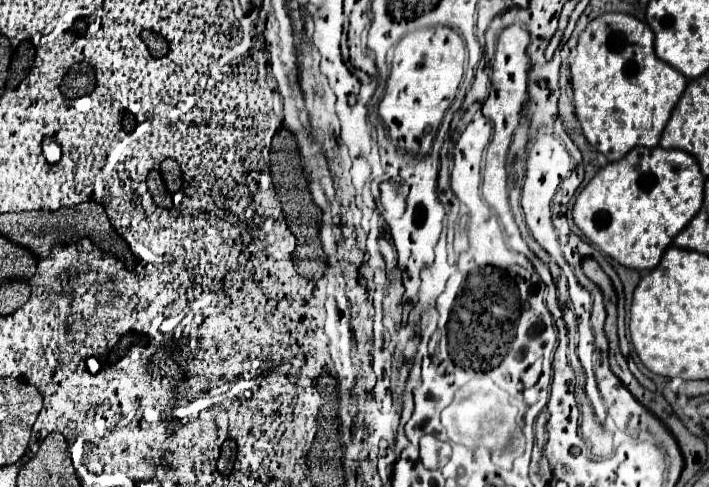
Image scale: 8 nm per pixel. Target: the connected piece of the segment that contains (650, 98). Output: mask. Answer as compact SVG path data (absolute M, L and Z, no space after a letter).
M607 12L587 24L579 36L577 54L571 64L571 82L575 94L575 114L587 142L603 152L609 162L621 160L635 146L657 146L661 132L687 86L687 78L655 56L651 28L635 16Z

